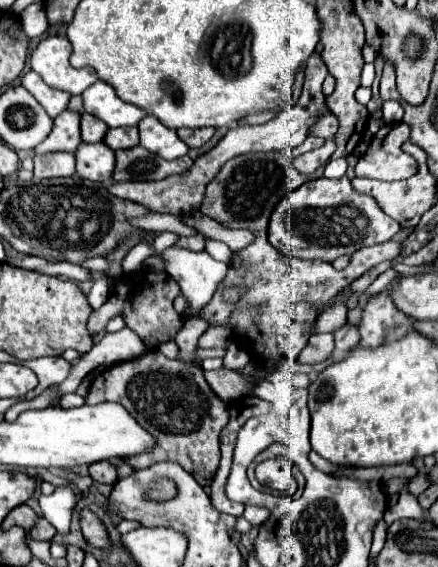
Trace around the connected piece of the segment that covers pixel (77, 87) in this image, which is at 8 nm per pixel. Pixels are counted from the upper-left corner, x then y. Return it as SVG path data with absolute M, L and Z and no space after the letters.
M48 36L34 48L30 56L30 66L36 74L42 76L48 86L70 94L82 94L88 86L96 82L98 74L92 68L72 68L68 60L70 52L72 44L68 38Z

